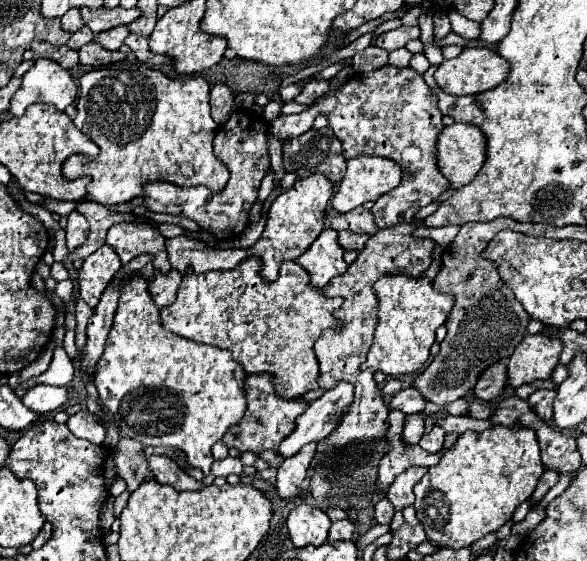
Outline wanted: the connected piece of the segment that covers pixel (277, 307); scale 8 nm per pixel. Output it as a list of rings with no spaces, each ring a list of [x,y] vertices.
[[[247,258],[235,270],[207,272],[199,276],[187,272],[179,286],[177,300],[171,306],[163,308],[159,312],[159,318],[163,328],[177,336],[229,350],[233,354],[233,360],[243,366],[247,376],[263,372],[271,374],[275,378],[277,396],[293,400],[317,388],[319,364],[313,352],[313,344],[325,328],[341,326],[341,322],[333,318],[333,310],[341,306],[341,298],[325,298],[319,290],[309,288],[309,276],[305,276],[305,270],[297,266],[297,262],[283,262],[279,278],[275,282],[265,282],[259,276],[259,270],[261,262],[257,258]]]

